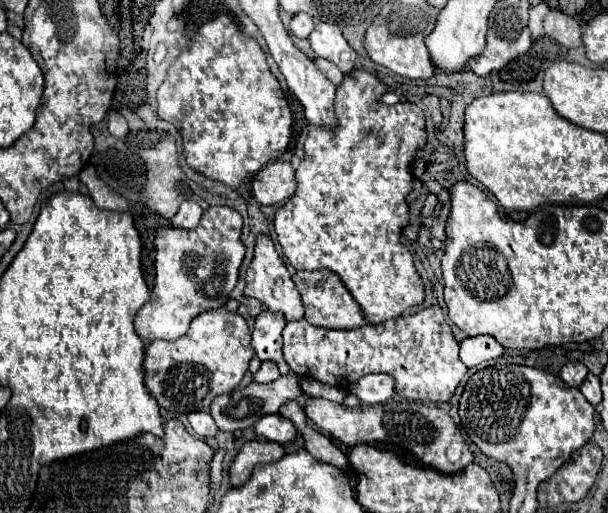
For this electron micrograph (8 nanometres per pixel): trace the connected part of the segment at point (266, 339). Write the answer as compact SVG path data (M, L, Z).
M263 310L257 318L255 318L255 330L253 330L253 338L251 338L251 348L255 350L257 358L261 362L265 360L273 360L281 374L289 374L291 368L289 364L283 360L281 354L281 332L285 328L285 318L283 312L271 312L271 310Z

